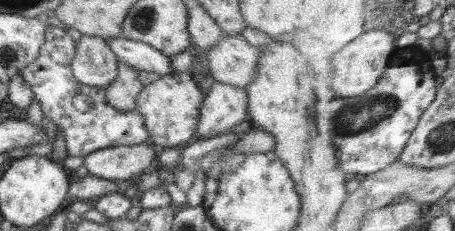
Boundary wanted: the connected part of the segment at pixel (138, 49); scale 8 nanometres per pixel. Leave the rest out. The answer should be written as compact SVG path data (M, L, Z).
M123 36L110 38L106 42L119 62L124 62L138 71L155 72L160 76L174 72L171 57L144 42L132 41Z

